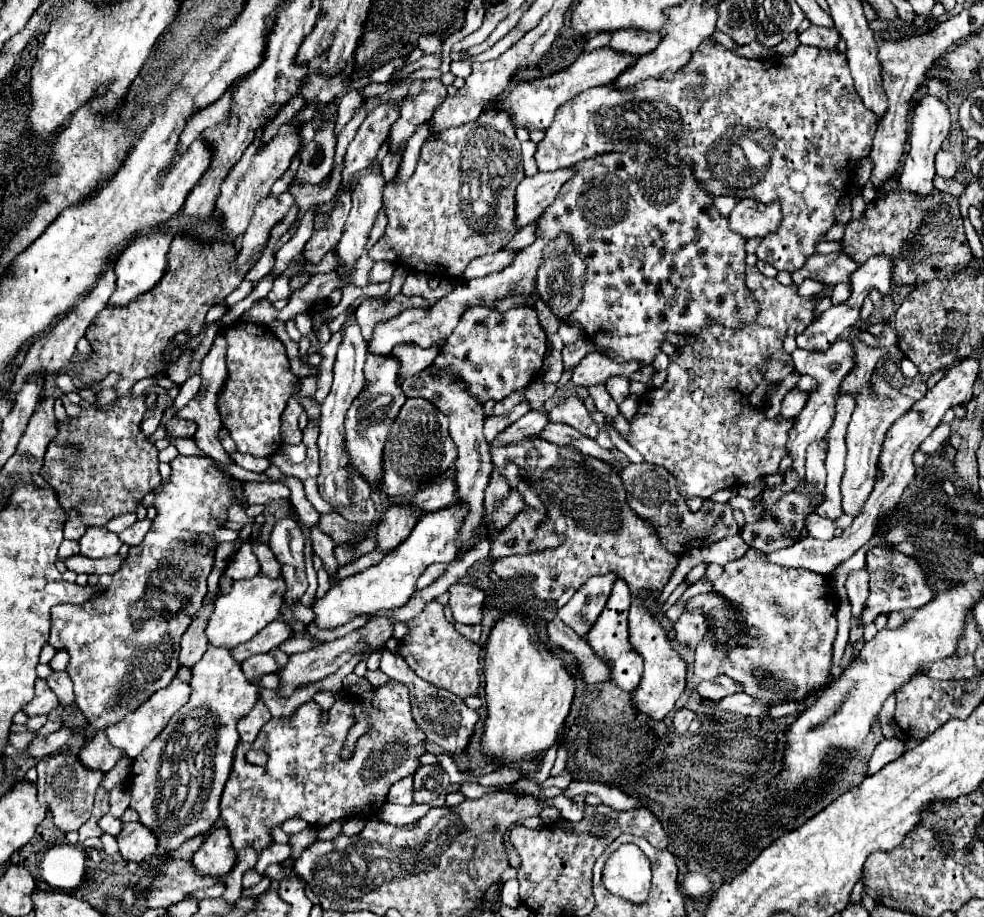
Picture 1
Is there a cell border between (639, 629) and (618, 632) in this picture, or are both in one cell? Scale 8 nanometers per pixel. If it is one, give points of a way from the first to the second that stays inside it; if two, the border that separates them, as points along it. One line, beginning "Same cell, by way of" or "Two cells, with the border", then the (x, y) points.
Two cells, with the border (630, 693), (640, 684), (643, 675), (643, 657), (633, 648), (629, 640), (629, 610), (634, 597)

